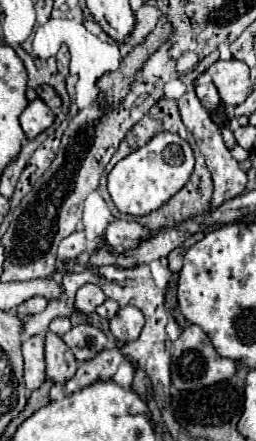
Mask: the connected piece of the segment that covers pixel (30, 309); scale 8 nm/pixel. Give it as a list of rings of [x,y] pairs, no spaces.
[[[35,296],[35,298],[25,300],[21,306],[17,306],[17,314],[19,314],[19,318],[31,316],[31,314],[39,314],[39,312],[45,310],[45,306],[47,306],[47,300],[41,298],[41,296]]]

